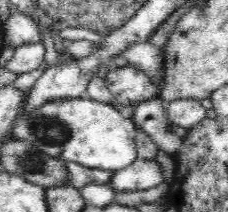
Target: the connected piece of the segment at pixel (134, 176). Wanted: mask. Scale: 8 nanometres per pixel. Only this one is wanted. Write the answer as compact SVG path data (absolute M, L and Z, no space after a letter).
M135 159L122 170L115 171L108 185L117 192L135 192L135 190L147 190L164 182L160 165L155 160Z

